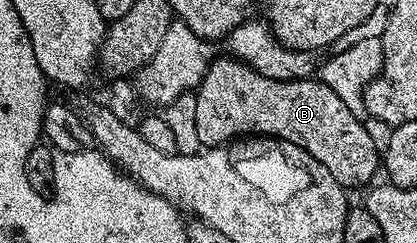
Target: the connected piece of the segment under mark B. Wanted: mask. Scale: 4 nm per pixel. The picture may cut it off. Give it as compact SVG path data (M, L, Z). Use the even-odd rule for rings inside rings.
M216 57L194 91L197 100L197 140L200 147L222 146L240 136L280 138L305 148L313 160L325 164L344 186L366 187L381 166L381 150L363 127L363 118L349 112L341 96L314 77L292 82L261 76L238 58Z

